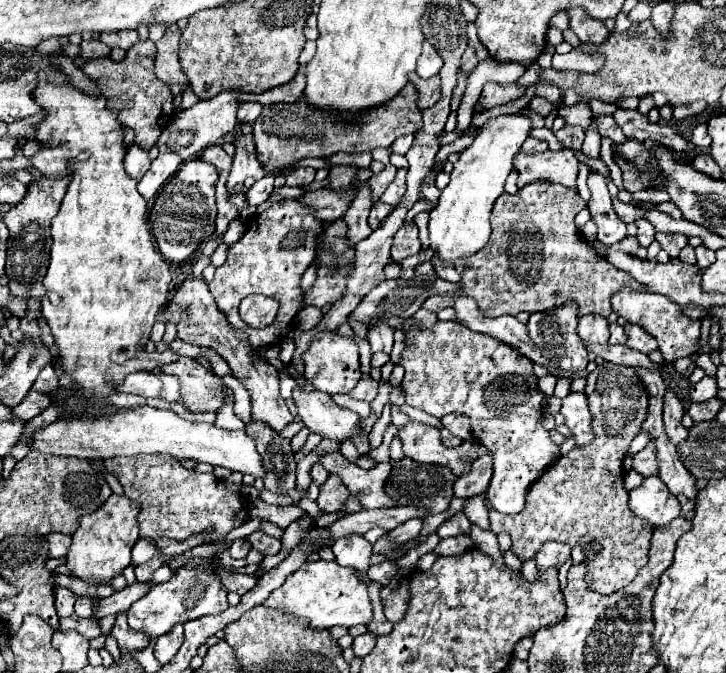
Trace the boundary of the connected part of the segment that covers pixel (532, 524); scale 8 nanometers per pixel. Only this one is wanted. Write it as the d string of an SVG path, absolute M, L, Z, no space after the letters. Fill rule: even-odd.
M609 362L599 364L589 376L587 376L587 388L585 388L587 400L589 400L589 408L591 408L591 416L593 416L593 432L595 432L595 440L585 446L585 448L573 448L567 456L561 456L527 492L527 506L523 512L509 516L509 514L501 514L497 510L489 510L489 524L491 524L491 532L493 534L501 534L507 532L513 540L513 552L521 558L521 560L529 560L537 554L537 550L541 548L541 544L549 542L549 540L557 540L557 542L565 542L569 546L583 546L585 548L585 564L589 568L587 572L587 584L591 586L591 590L597 590L601 594L613 594L621 588L625 588L639 572L641 566L647 564L647 550L651 544L651 534L653 528L649 528L649 524L645 524L645 520L633 516L633 512L629 510L629 494L623 488L623 458L629 450L631 440L639 434L641 424L647 416L647 392L641 386L639 376L635 376L633 368L625 368L625 366L615 366ZM591 540L597 540L603 550L601 552L587 552L587 546L591 544Z

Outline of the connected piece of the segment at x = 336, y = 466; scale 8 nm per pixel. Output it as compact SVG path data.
M341 452L325 454L319 458L319 462L327 468L331 474L339 474L343 484L349 488L351 494L357 494L363 508L391 508L397 506L393 498L385 492L385 480L389 480L391 462L379 464L373 470L363 470L357 464L349 462Z

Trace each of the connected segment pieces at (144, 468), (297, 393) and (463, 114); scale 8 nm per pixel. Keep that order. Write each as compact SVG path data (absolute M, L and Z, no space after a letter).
M117 456L105 460L103 464L121 482L125 496L141 502L141 536L167 536L175 540L185 540L189 536L207 532L205 544L215 544L225 542L227 534L233 528L245 524L251 518L249 514L245 514L245 504L239 492L229 490L225 482L217 480L213 474L197 474L195 470L183 468L171 456Z
M295 386L291 398L301 420L311 432L319 432L325 438L337 442L343 442L359 432L361 418L355 412L337 406L329 394L319 390L305 392L301 386Z
M487 58L477 64L477 68L469 74L465 94L461 98L461 104L457 108L457 128L455 132L461 136L473 118L473 108L477 104L477 98L481 94L481 88L485 82L495 82L501 85L515 84L517 78L525 72L521 64L511 64L511 62L495 62L493 58Z

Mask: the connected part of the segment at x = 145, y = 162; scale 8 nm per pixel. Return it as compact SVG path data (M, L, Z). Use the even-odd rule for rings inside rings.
M137 144L129 146L127 148L127 154L125 154L125 170L131 178L135 180L141 180L141 176L149 170L151 166L151 158L149 158L149 152L139 148Z

